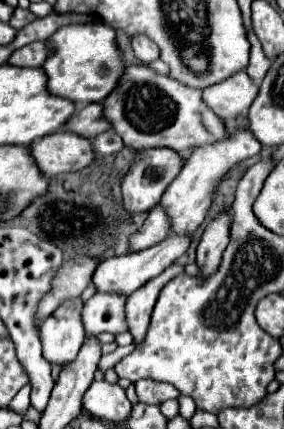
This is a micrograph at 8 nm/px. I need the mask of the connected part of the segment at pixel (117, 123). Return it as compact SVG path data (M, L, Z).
M126 64L118 86L104 98L102 104L104 104L104 118L112 124L112 130L120 134L120 138L124 140L124 146L134 150L172 148L174 152L184 154L198 144L208 144L208 142L212 144L226 136L226 130L220 118L212 110L208 110L208 106L204 106L200 90L188 88L174 78L160 76L156 70L152 70L146 64Z

